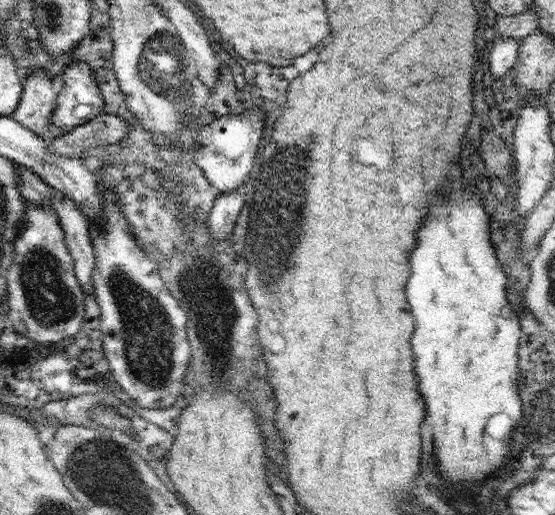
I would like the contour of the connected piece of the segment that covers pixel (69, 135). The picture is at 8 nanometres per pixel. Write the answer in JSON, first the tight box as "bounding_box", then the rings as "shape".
{"bounding_box":[52,112,131,158],"shape":[[[102,112],[89,123],[65,132],[63,136],[55,136],[52,149],[55,155],[61,157],[81,158],[91,147],[99,147],[99,145],[105,147],[119,143],[121,138],[127,136],[129,130],[131,130],[129,123],[123,121],[119,115]]]}

